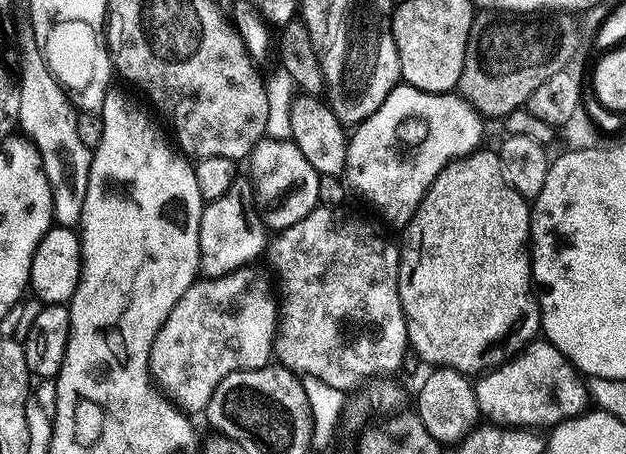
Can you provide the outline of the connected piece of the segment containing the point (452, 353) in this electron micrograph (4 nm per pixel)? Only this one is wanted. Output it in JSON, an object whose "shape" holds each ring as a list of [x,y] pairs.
{"shape":[[[482,147],[465,157],[448,162],[428,187],[423,201],[419,203],[414,217],[405,226],[404,232],[406,232],[406,242],[401,242],[398,258],[398,290],[400,303],[404,307],[406,316],[406,339],[409,348],[413,352],[415,349],[427,361],[427,366],[454,369],[457,373],[476,375],[515,356],[539,336],[542,320],[530,272],[530,205],[527,198],[522,197],[512,187],[508,187],[500,171],[500,159],[493,148]]]}

